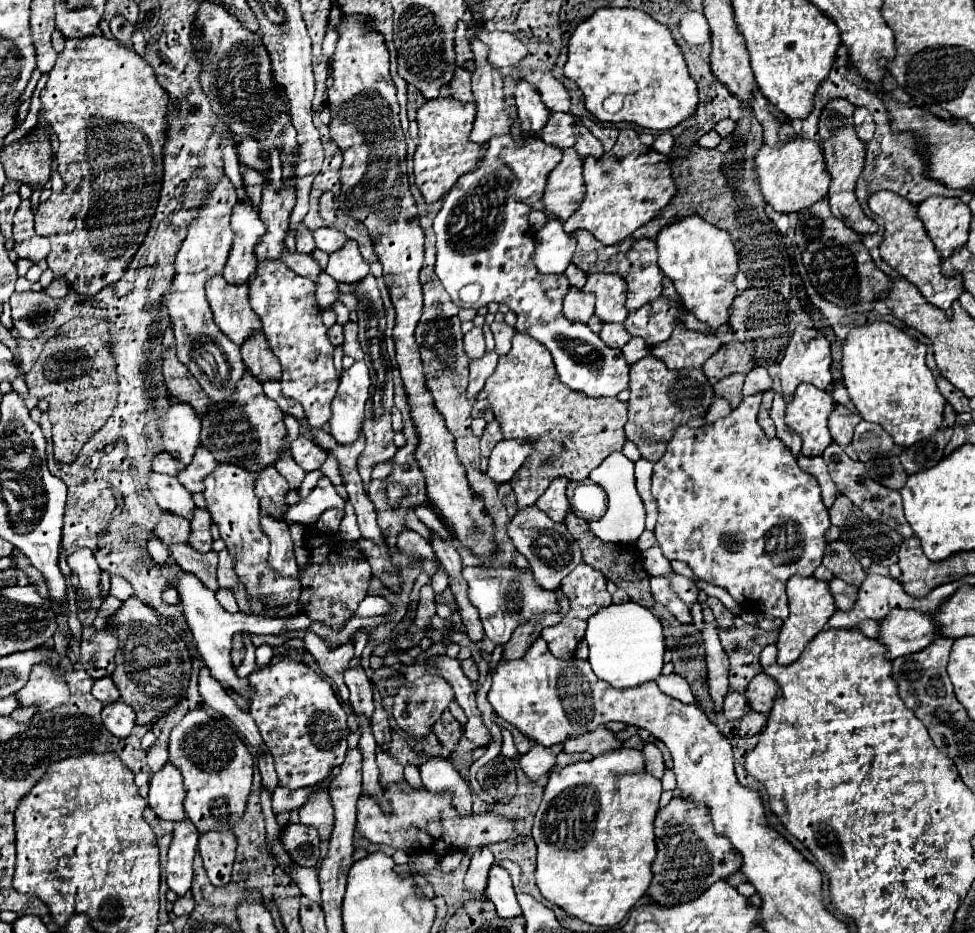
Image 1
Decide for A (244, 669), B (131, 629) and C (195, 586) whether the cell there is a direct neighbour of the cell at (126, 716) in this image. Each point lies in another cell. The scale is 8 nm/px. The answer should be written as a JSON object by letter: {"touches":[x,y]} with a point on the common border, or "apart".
{"A":"apart","B":{"touches":[131,707]},"C":"apart"}

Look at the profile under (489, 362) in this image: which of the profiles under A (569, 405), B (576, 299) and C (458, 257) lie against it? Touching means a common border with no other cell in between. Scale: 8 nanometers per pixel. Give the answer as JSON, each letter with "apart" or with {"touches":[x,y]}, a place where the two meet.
{"A":{"touches":[490,375]},"B":"apart","C":"apart"}

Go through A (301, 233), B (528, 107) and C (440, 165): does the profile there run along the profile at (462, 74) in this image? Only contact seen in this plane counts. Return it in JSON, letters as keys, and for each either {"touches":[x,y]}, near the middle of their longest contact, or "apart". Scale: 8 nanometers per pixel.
{"A":"apart","B":"apart","C":{"touches":[461,100]}}

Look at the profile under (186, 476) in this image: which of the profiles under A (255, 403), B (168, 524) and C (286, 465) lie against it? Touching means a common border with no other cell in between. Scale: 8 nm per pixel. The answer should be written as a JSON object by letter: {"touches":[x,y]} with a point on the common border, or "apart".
{"A":{"touches":[210,452]},"B":"apart","C":"apart"}

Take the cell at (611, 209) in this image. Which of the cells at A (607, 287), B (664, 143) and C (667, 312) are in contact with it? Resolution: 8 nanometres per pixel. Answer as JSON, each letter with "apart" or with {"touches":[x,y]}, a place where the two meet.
{"A":"apart","B":{"touches":[659,151]},"C":"apart"}

